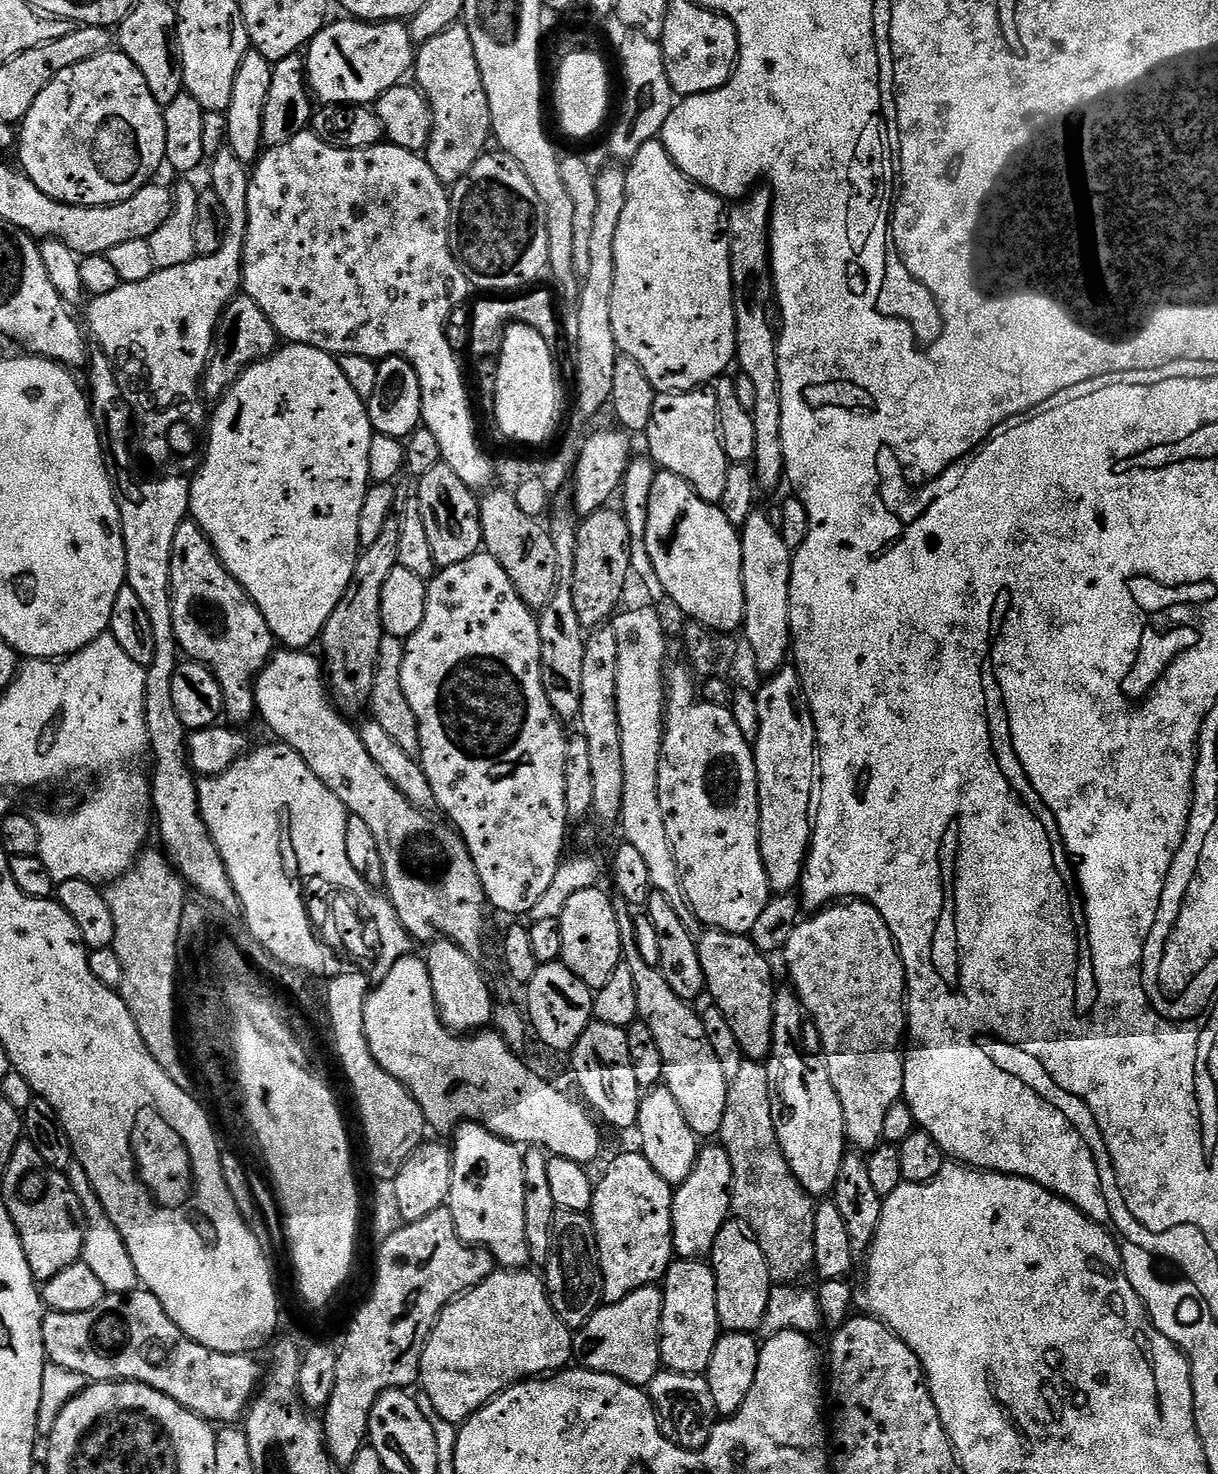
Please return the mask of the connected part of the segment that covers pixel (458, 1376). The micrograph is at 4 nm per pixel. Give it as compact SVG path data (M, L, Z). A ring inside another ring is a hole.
M497 1270L463 1296L457 1296L440 1311L430 1338L422 1350L419 1387L430 1394L434 1407L457 1426L473 1416L495 1396L529 1378L555 1374L569 1367L573 1359L573 1329L568 1328L552 1309L544 1281L529 1270Z

